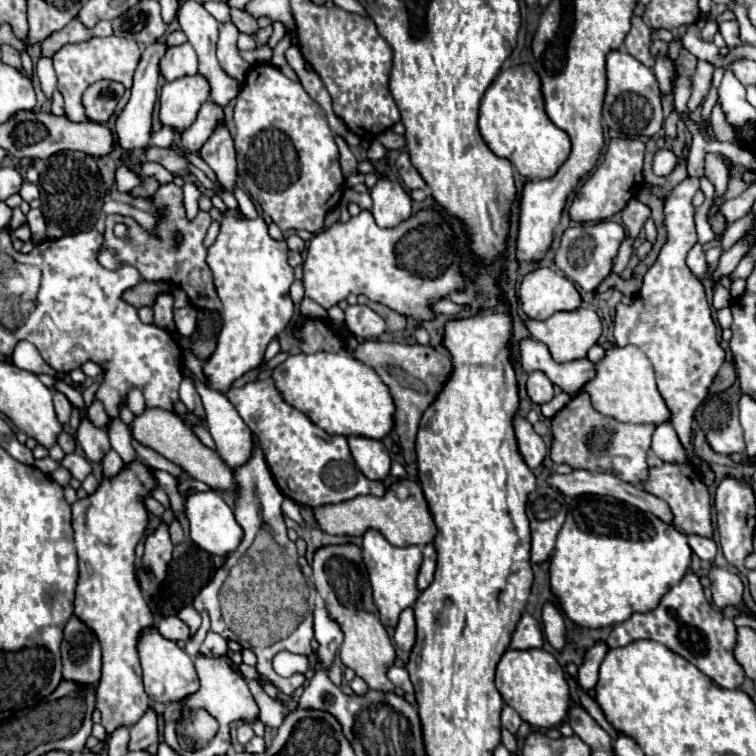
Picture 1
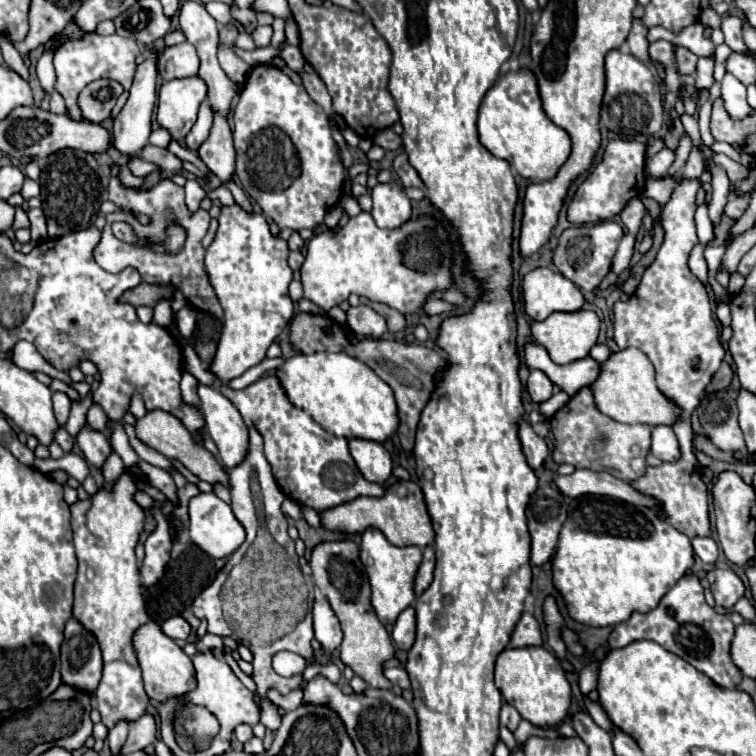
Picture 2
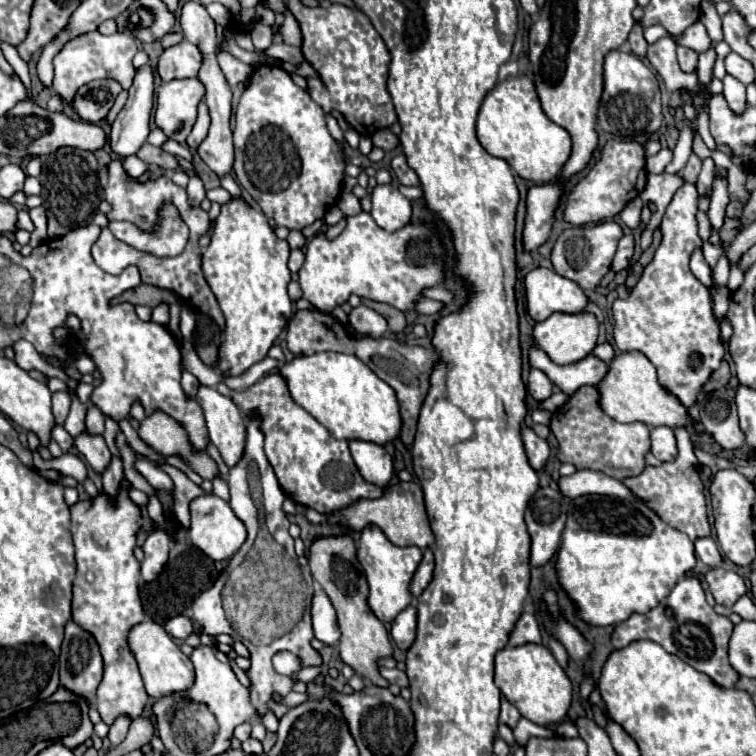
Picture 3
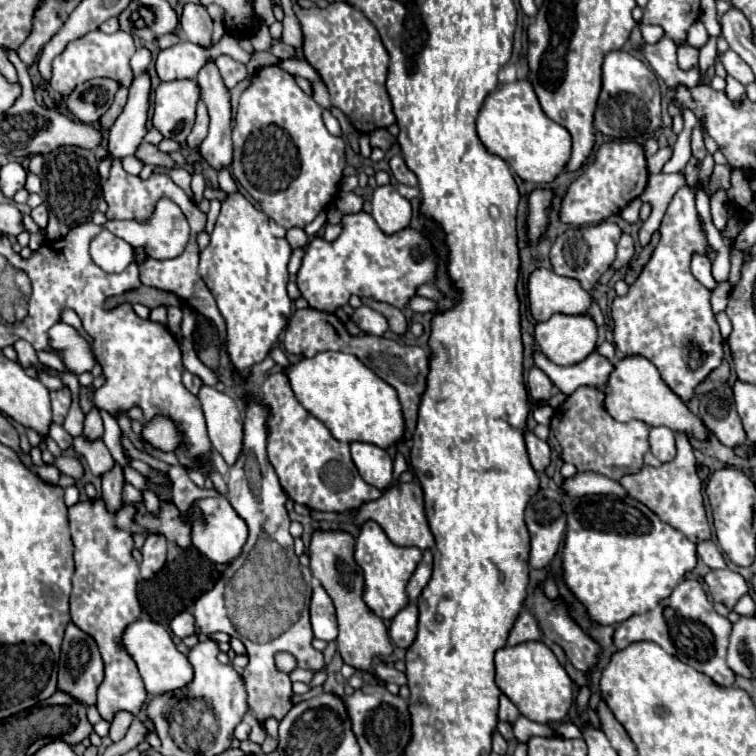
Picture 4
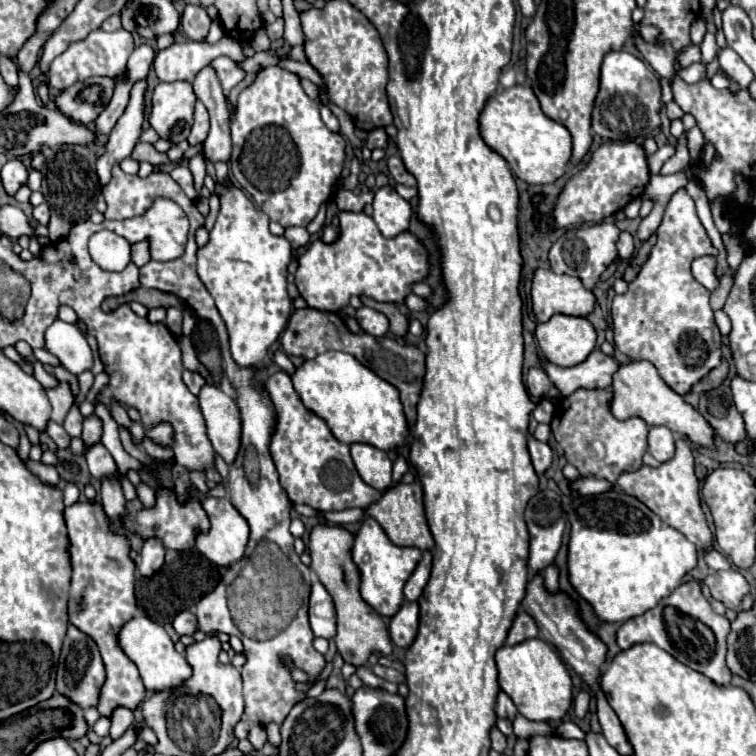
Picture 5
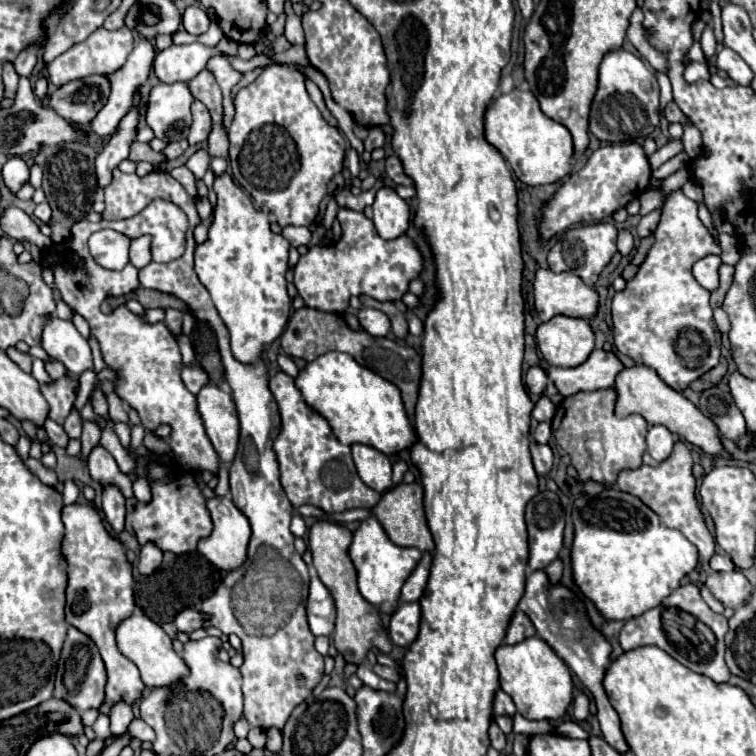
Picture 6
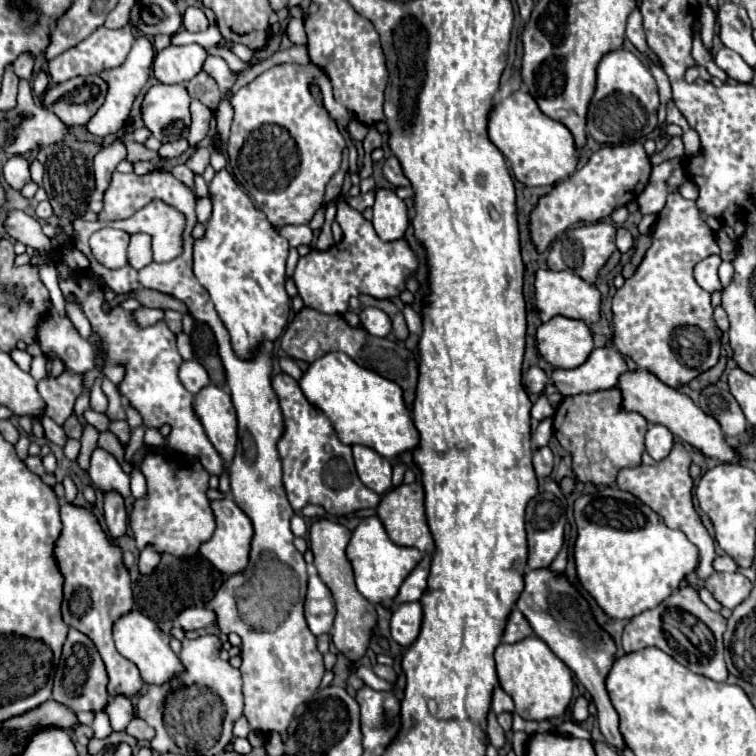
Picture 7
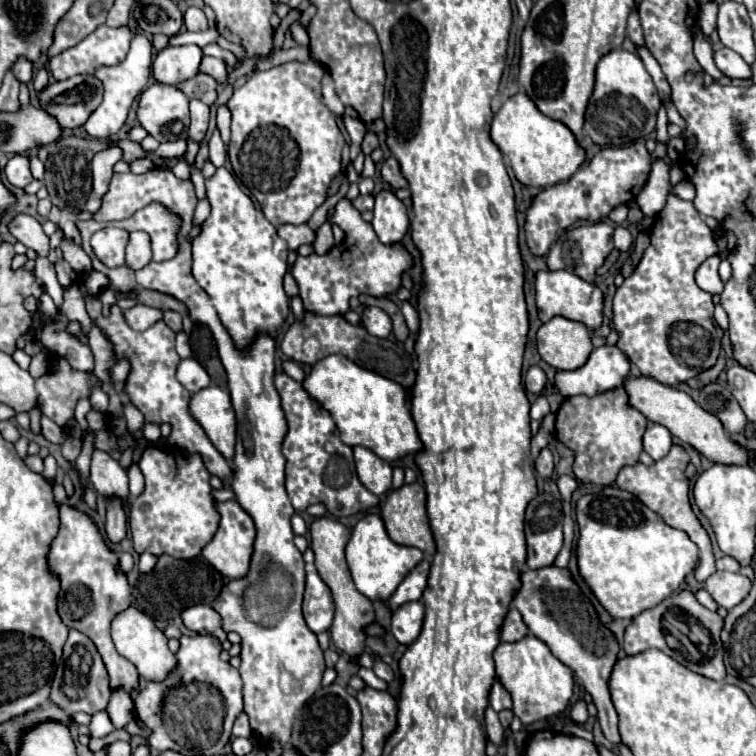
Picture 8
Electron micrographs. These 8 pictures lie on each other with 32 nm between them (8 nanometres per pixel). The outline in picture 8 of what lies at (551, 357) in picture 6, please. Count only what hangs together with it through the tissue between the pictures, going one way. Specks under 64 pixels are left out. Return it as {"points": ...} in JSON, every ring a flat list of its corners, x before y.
{"points":[[556,316,538,330,538,352,556,370,578,370,586,364,592,342,584,324]]}

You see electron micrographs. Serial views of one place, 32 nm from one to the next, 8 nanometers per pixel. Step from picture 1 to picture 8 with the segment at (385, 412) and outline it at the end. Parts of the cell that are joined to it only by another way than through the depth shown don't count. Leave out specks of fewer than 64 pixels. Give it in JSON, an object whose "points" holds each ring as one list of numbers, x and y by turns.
{"points":[[332,354,312,366,312,372,304,380,304,388,330,412,344,444,364,446,386,462,396,462,424,448,410,416,406,390,394,380,360,368,346,356]]}

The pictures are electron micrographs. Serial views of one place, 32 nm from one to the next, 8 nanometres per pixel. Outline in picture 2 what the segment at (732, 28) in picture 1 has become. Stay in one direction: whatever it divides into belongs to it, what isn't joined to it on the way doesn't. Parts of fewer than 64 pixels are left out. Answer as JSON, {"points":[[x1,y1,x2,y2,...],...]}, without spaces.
{"points":[[728,14,722,18,722,32,724,32,724,40,726,44,738,52,738,54,748,54,750,48,746,46,744,38,742,38,742,20,736,14]]}

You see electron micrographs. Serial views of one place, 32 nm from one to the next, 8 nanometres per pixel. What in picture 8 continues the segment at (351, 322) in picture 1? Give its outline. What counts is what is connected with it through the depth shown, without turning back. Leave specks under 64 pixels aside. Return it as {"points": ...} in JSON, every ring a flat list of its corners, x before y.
{"points":[[370,306,370,308,364,310,362,324,376,338,388,338,390,332,392,332,392,320,390,320,390,316,384,310,376,308,376,306]]}

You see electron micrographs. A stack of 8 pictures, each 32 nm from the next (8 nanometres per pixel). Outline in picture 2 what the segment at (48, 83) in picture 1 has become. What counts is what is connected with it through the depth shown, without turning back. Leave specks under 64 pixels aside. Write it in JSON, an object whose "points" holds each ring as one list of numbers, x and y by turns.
{"points":[[56,46,52,48,46,48,44,54,40,56,38,64,36,64,36,72,38,72,38,78,40,78,40,84,46,92,52,92,54,90,54,82,56,82,56,74,54,74,54,66,52,66,52,56,56,52]]}

